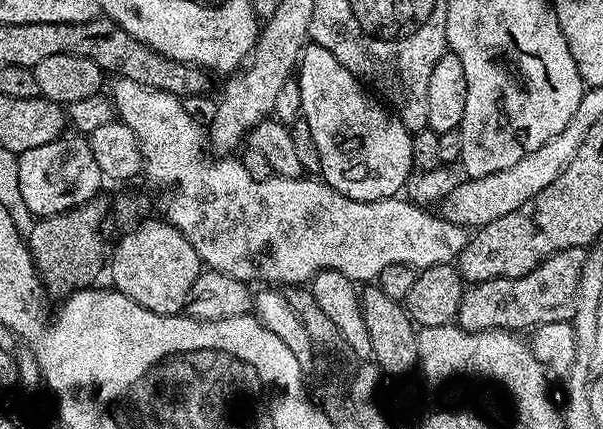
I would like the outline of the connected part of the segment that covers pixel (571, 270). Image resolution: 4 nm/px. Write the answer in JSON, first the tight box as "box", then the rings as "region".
{"box":[457,247,586,332],"region":[[[571,247],[541,261],[535,270],[523,278],[497,277],[468,287],[457,311],[458,327],[466,332],[495,329],[523,332],[525,328],[532,330],[547,322],[572,321],[586,253],[584,248]]]}

